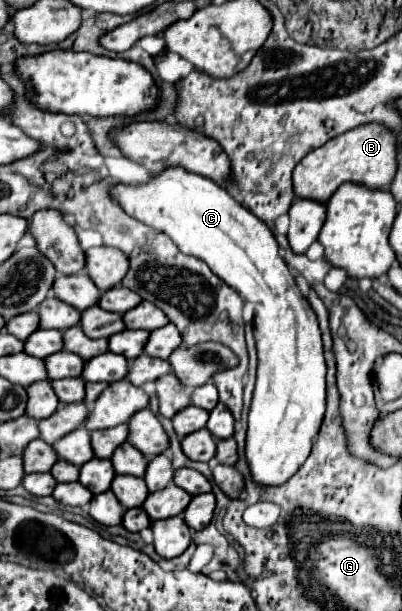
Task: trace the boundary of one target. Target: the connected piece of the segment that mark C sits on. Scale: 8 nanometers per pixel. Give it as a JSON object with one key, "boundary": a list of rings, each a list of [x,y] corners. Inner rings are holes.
{"boundary":[[[180,166],[164,168],[142,184],[112,184],[110,198],[132,218],[142,224],[164,232],[188,256],[196,256],[208,264],[208,268],[234,288],[246,302],[254,304],[254,338],[258,348],[258,374],[256,388],[248,414],[246,430],[246,462],[250,476],[260,486],[282,486],[286,484],[310,454],[312,442],[320,430],[320,422],[326,408],[326,364],[322,354],[322,340],[318,320],[310,304],[302,298],[286,262],[278,254],[278,242],[270,228],[234,200],[228,190],[218,186],[214,180],[192,174]]]}

